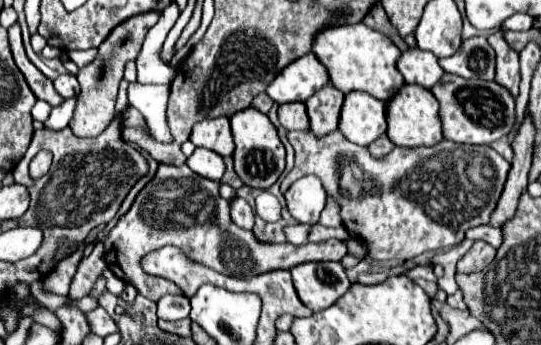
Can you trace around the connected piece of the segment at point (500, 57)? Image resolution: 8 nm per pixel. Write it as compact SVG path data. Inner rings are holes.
M496 32L488 38L488 42L496 50L496 82L500 86L512 90L512 96L518 96L518 84L520 84L520 58L518 52L514 52L506 40L502 38L502 32Z

